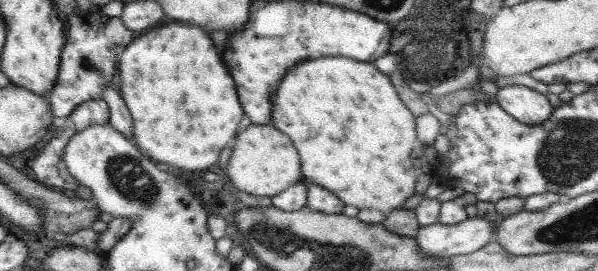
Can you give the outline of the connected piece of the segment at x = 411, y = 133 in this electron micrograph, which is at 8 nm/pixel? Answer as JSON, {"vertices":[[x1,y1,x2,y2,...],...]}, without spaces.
{"vertices":[[322,56,288,68,276,88,272,125,286,133,298,150,302,179,336,194,344,205,358,209,374,208,390,215,414,195,418,177,410,154,418,144,416,116,402,103,389,76,380,72,373,63,344,56]]}

